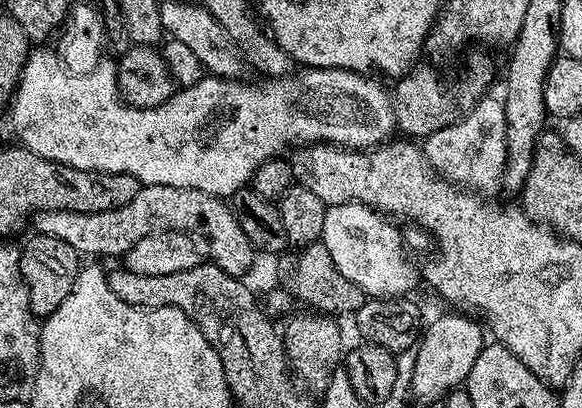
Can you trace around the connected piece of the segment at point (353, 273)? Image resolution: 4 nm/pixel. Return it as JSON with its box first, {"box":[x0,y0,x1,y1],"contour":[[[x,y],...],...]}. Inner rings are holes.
{"box":[321,201,421,299],"contour":[[[356,201],[328,205],[325,211],[321,243],[329,255],[333,255],[337,271],[341,271],[345,279],[353,279],[353,283],[357,283],[357,287],[361,287],[368,298],[399,299],[410,294],[407,292],[421,281],[420,274],[419,277],[415,274],[414,267],[403,254],[403,237],[395,224],[384,214]]]}

